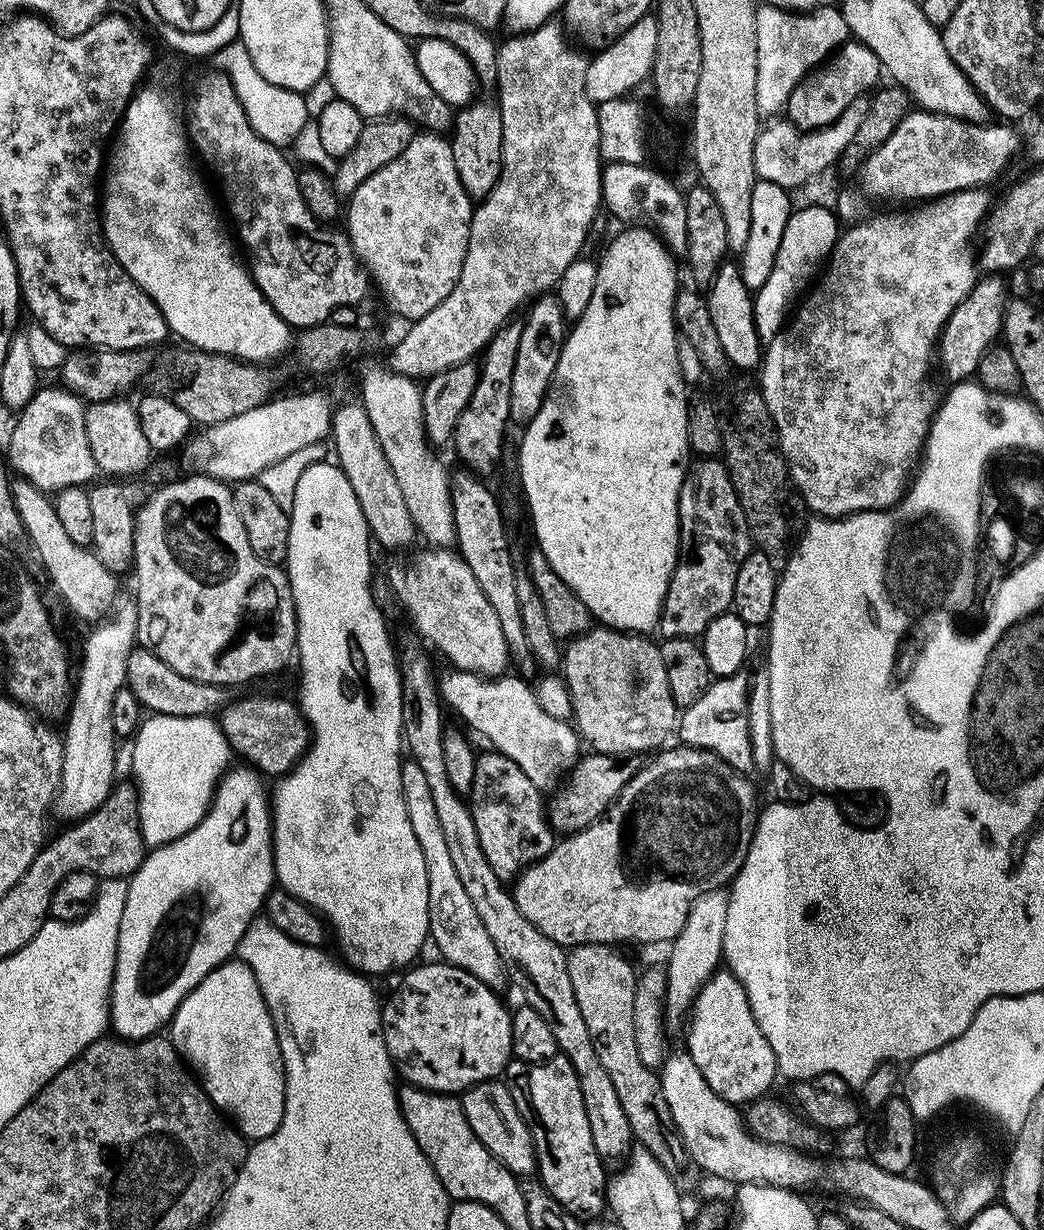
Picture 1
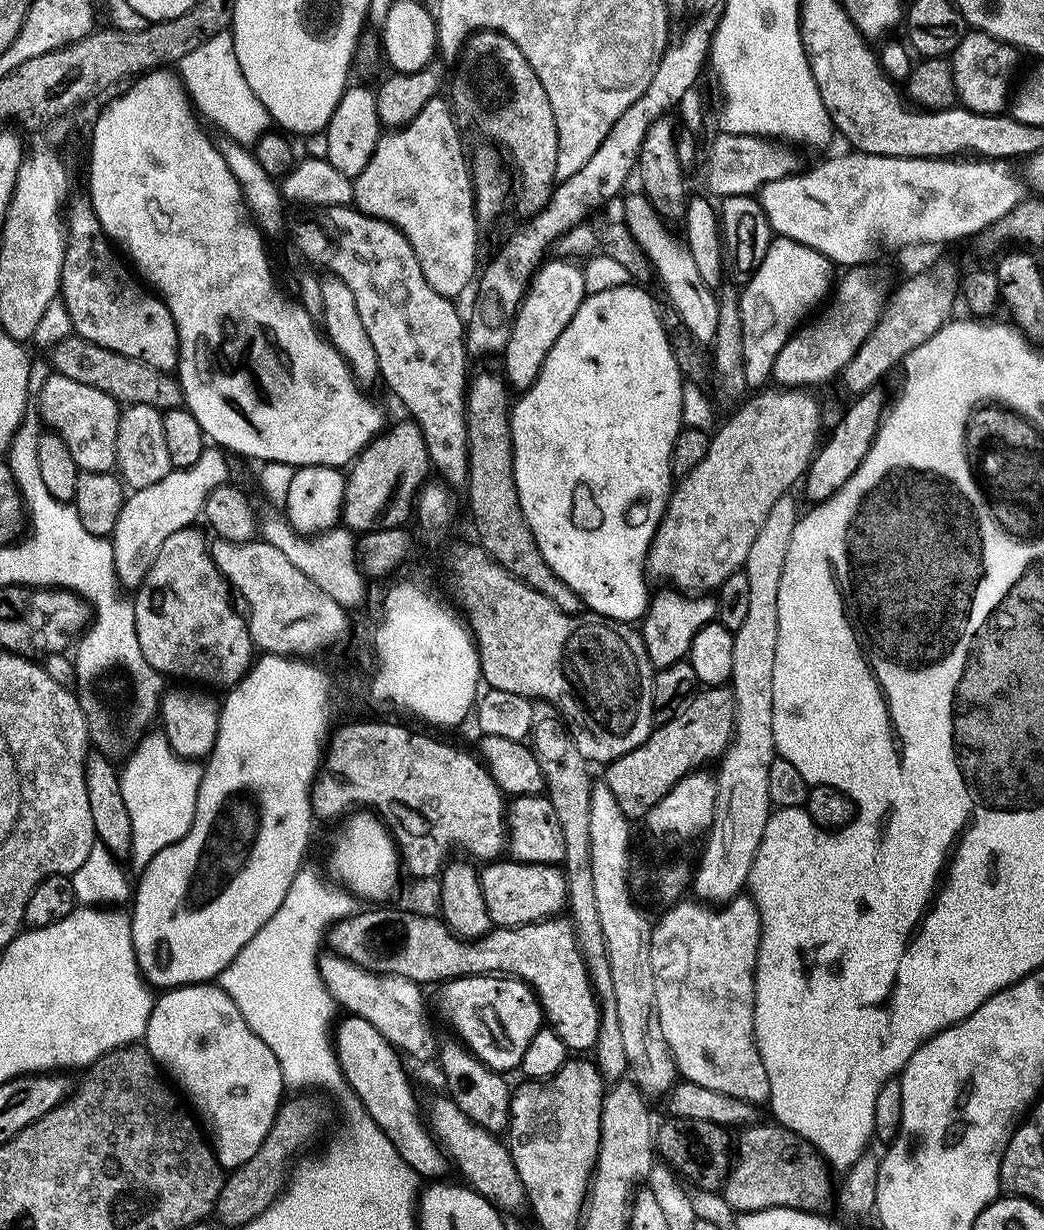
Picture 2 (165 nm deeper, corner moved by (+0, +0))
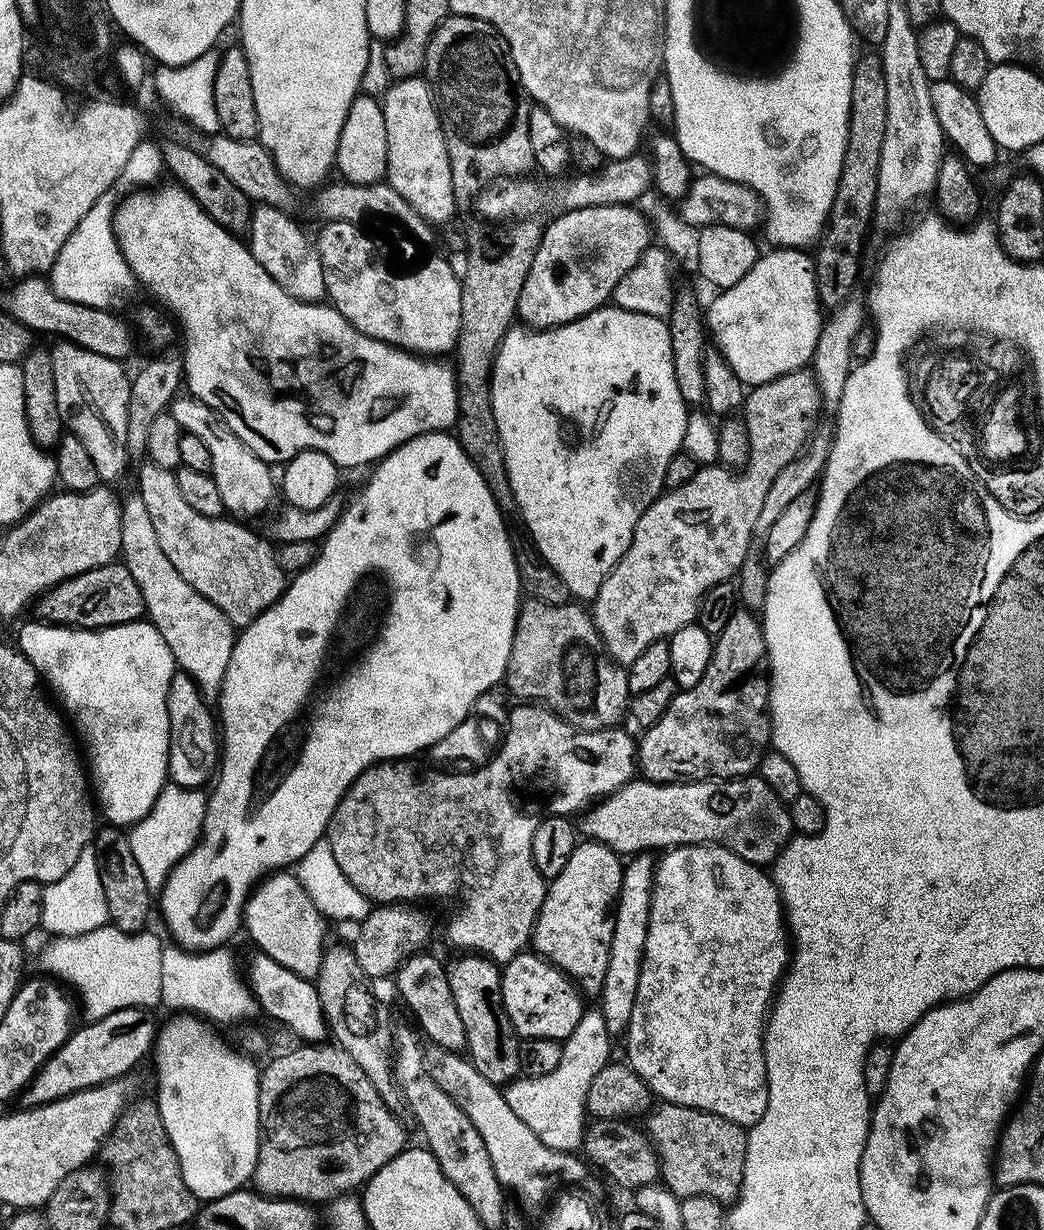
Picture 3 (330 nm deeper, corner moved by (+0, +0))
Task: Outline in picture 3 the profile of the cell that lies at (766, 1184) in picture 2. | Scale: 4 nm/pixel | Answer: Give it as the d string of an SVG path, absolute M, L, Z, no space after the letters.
M667 1102L659 1106L657 1112L647 1113L646 1131L656 1146L664 1187L681 1198L706 1194L706 1198L721 1202L735 1201L744 1177L744 1151L748 1145L745 1129L706 1110Z

